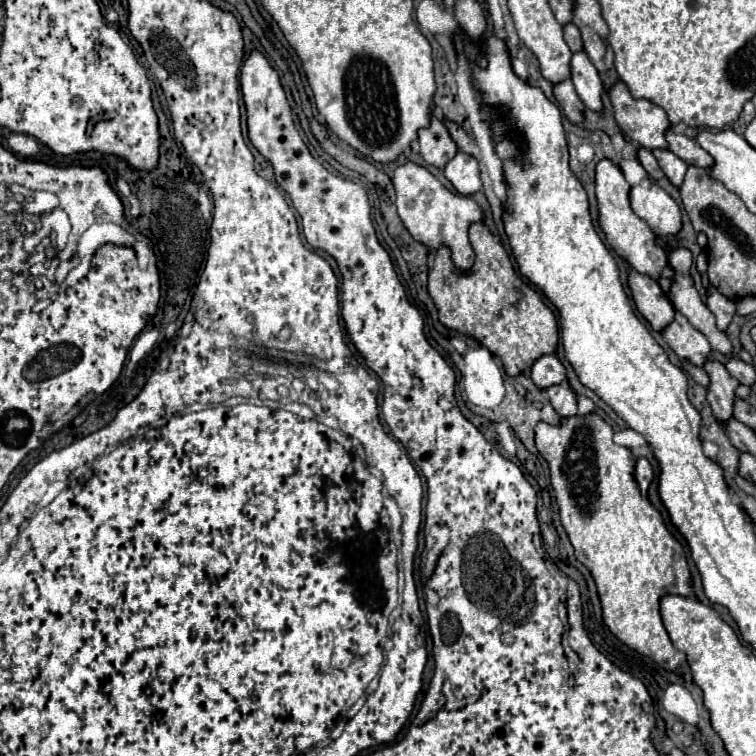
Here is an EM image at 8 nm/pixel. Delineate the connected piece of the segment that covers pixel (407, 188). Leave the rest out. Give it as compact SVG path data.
M406 163L396 167L392 177L394 189L396 189L396 207L398 215L408 229L408 233L428 249L436 251L440 247L448 247L452 253L452 263L460 271L468 271L474 265L476 253L468 239L468 229L472 223L478 223L484 219L480 205L472 197L454 195L450 193L426 167L420 167L416 163Z

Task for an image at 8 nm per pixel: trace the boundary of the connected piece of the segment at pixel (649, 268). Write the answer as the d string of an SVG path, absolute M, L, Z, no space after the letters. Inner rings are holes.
M600 159L596 165L596 197L598 197L600 229L604 231L610 247L614 247L614 251L624 261L628 261L632 269L636 269L638 273L650 275L652 279L658 279L658 273L666 267L666 253L662 247L656 247L656 243L654 243L656 235L650 231L646 221L642 221L632 211L630 201L628 201L628 191L630 191L630 185L624 179L622 169L616 163L612 163L610 159Z

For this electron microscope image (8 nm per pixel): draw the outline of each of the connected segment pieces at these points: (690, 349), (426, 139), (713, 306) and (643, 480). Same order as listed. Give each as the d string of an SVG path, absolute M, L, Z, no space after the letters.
M676 311L676 317L670 325L664 327L662 331L666 343L670 349L674 349L674 353L680 359L688 359L690 363L702 367L708 353L710 353L710 343L706 339L704 333L700 333L696 327L692 327L688 323L688 319Z
M432 115L430 127L418 131L418 143L420 143L420 155L422 155L422 159L428 165L438 167L438 169L444 169L446 163L458 153L458 147L452 141L448 129L434 115Z
M714 285L708 287L708 297L706 297L706 305L708 309L714 313L716 317L716 325L720 331L726 331L728 323L732 321L734 313L736 313L736 303L728 297L724 297Z
M638 457L638 459L636 459L636 469L634 469L634 479L636 479L636 483L638 483L642 495L646 495L652 477L654 477L654 471L652 471L652 465L648 463L648 459Z

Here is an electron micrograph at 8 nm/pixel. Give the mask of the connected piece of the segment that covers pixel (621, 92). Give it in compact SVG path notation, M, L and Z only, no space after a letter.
M616 81L608 89L614 119L626 139L646 149L666 149L664 131L670 127L666 111L646 99L634 99L624 81Z

